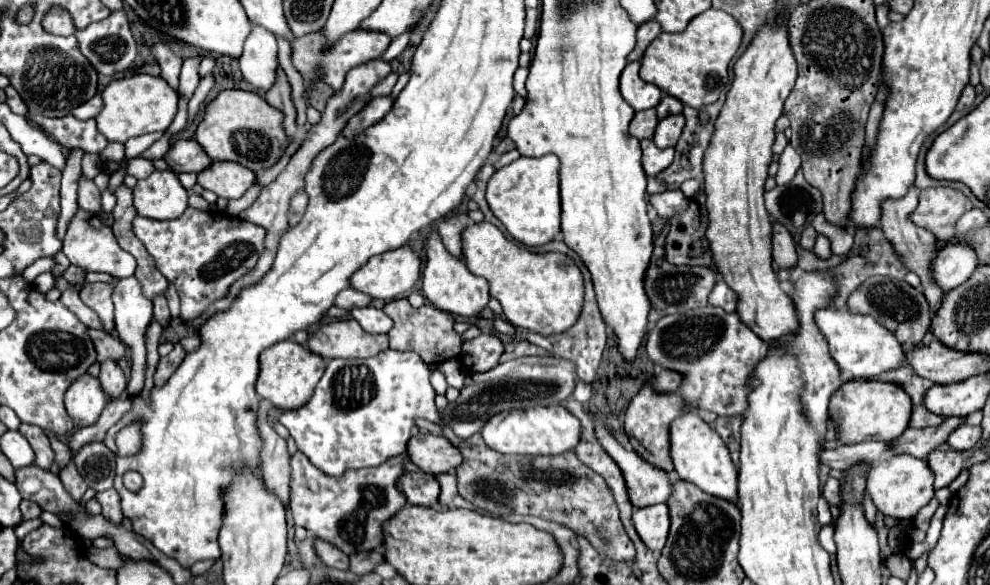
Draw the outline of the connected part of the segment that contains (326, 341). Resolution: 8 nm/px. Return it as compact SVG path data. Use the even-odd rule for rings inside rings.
M354 319L322 323L306 341L306 347L324 359L374 357L388 349L388 335L370 335Z

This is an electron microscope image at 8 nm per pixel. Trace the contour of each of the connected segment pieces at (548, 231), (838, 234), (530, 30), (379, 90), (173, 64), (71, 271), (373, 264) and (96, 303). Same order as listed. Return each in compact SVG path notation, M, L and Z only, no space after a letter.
M520 157L508 167L498 169L486 187L486 201L492 213L500 219L506 231L528 247L538 247L552 241L560 233L560 187L558 187L558 157Z
M823 213L815 215L811 225L818 233L825 235L829 239L831 251L834 255L845 255L852 249L854 244L853 233L828 223Z
M526 9L526 29L524 29L524 37L526 39L532 39L536 35L538 17L540 17L538 9Z
M391 72L386 78L378 83L378 87L374 87L374 91L372 91L372 93L374 93L374 95L390 95L397 81L398 73Z
M164 41L154 43L154 45L150 47L150 53L152 53L152 57L158 61L158 65L160 65L161 77L167 81L179 96L179 75L183 60L174 54L174 51L172 51Z
M70 265L63 274L63 277L67 280L67 282L74 285L83 284L85 276L86 273L74 265Z
M410 247L372 257L352 277L350 287L372 299L392 301L404 297L420 277L420 257Z
M86 283L80 289L80 299L98 313L106 331L114 329L114 305L112 305L112 285L108 283Z

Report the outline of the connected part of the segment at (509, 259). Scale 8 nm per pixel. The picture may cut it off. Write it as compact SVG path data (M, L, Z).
M480 221L470 223L462 231L462 257L466 267L488 281L490 285L490 297L498 299L502 305L502 311L506 319L514 327L524 327L540 335L554 335L558 331L566 331L574 319L578 319L578 307L582 307L582 273L574 265L574 261L564 253L532 253L530 249L524 249L510 239L504 237L504 233L494 227L492 223Z

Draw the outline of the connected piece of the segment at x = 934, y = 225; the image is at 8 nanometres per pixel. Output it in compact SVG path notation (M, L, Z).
M936 187L920 191L920 203L910 219L934 233L934 237L946 241L950 235L956 235L956 221L972 209L968 197L958 189Z

